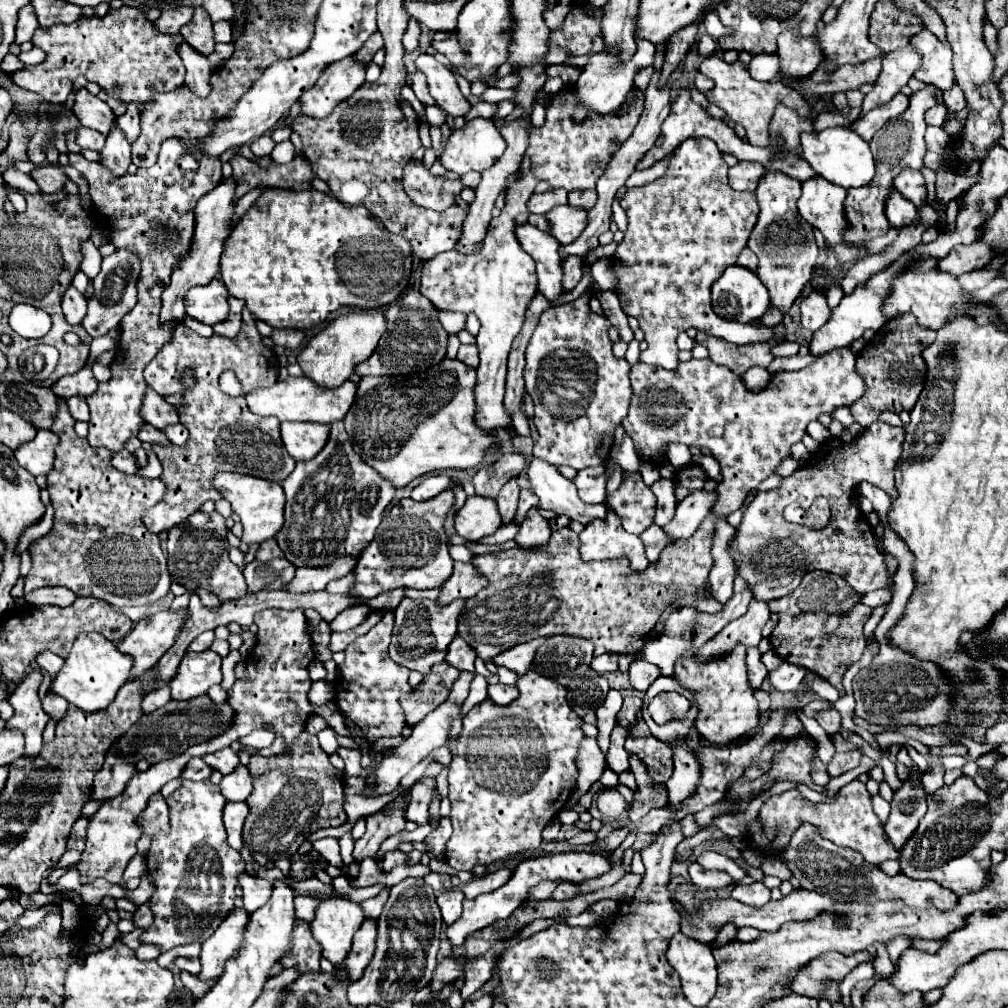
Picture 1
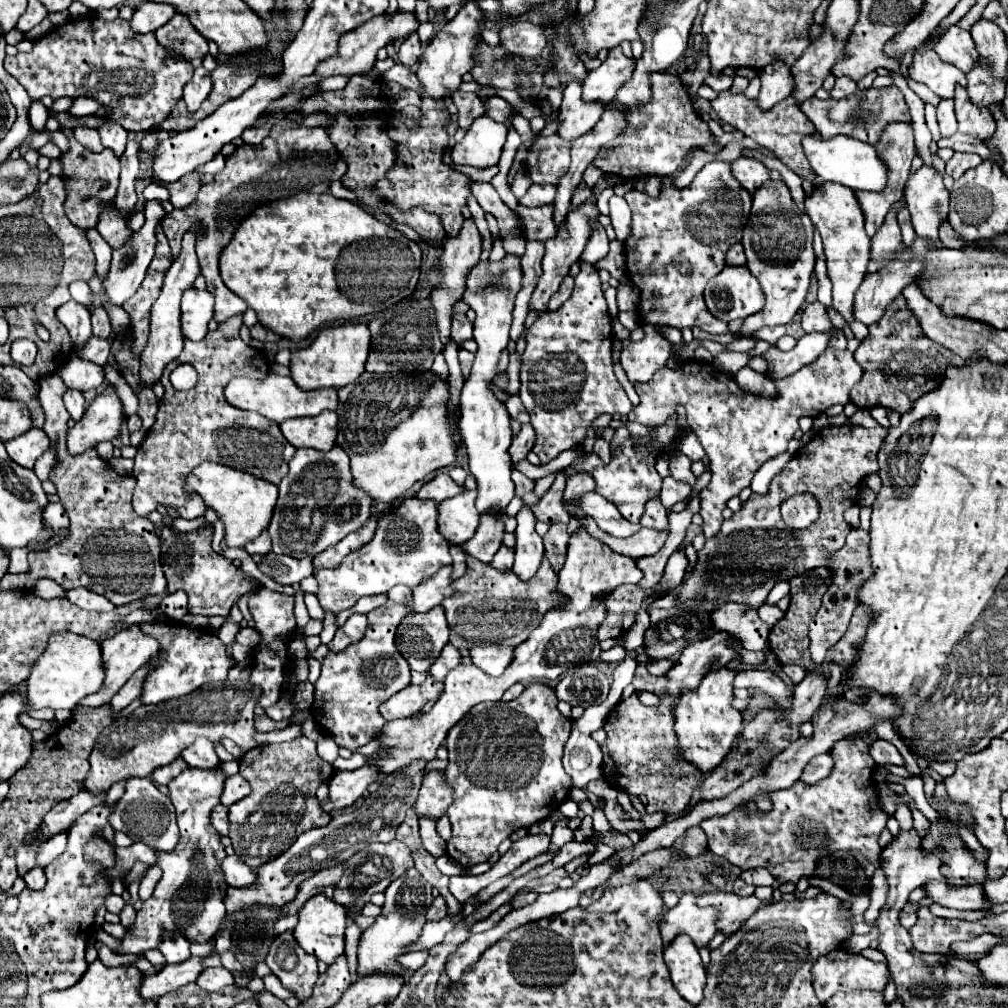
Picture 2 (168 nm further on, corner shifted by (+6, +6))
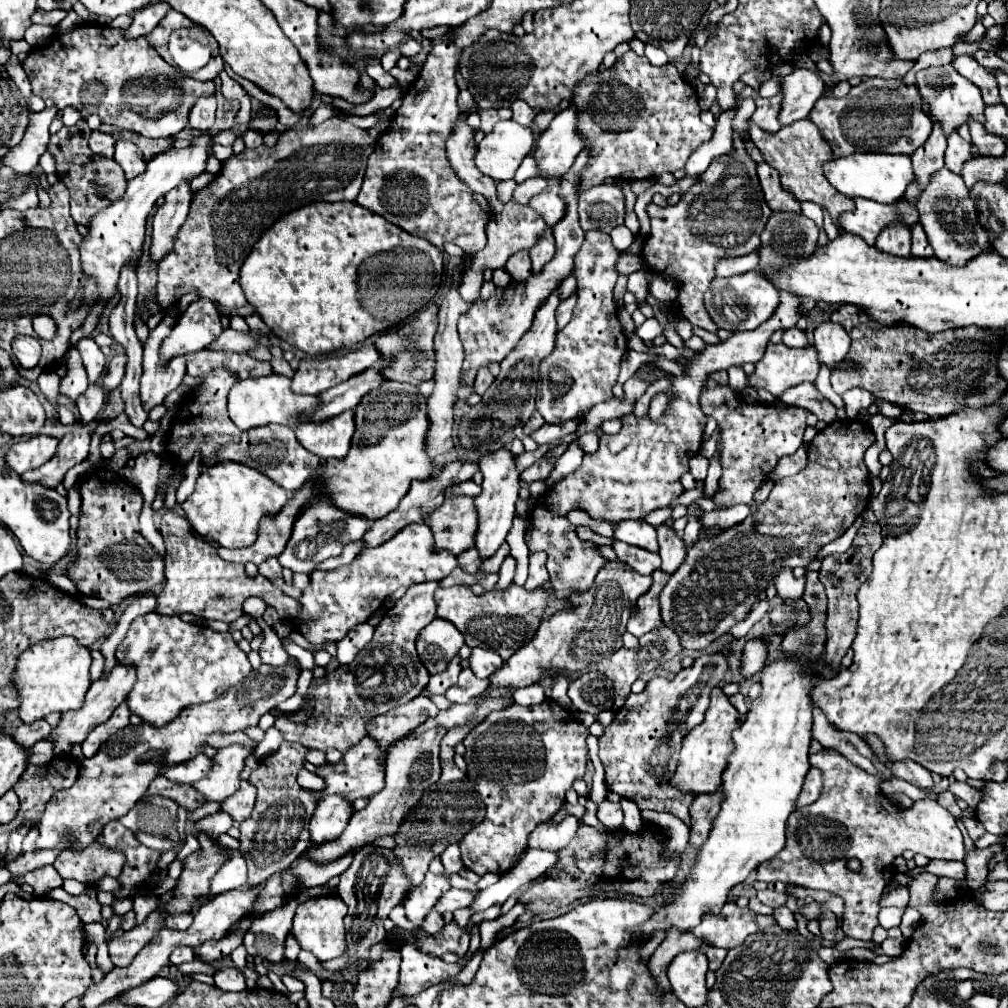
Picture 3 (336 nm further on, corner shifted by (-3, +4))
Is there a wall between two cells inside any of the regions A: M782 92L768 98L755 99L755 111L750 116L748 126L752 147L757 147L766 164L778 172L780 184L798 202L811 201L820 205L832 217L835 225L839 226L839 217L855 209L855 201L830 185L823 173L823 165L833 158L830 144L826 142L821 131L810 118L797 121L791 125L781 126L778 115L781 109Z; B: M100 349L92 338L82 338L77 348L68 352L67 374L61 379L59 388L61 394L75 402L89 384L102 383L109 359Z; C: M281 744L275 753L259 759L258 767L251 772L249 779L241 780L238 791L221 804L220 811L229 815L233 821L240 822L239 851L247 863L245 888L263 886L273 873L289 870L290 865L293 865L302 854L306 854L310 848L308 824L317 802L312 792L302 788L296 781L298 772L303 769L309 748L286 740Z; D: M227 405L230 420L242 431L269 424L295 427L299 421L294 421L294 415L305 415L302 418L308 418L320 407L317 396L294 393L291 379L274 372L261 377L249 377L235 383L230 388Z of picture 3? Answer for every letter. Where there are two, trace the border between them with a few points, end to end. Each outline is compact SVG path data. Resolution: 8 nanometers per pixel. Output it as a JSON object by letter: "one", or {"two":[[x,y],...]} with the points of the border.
{"A":{"two":[[750,123],[753,122],[768,132],[776,131],[781,126]]},"B":{"two":[[77,347],[83,365],[89,383]]},"C":{"two":[[248,780],[256,790],[255,803],[249,816],[240,822]]},"D":"one"}

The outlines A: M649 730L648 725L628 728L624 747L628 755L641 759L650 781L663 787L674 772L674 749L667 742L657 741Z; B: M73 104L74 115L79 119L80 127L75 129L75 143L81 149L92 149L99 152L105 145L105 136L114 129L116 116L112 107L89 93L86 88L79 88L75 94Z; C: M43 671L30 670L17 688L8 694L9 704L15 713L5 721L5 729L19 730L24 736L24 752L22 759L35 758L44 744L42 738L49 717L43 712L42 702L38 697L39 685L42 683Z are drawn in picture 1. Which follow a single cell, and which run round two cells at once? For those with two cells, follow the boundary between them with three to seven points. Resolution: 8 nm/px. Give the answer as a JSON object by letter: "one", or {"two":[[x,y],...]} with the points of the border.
{"A":"one","B":{"two":[[81,126],[94,128],[104,136]]},"C":"one"}

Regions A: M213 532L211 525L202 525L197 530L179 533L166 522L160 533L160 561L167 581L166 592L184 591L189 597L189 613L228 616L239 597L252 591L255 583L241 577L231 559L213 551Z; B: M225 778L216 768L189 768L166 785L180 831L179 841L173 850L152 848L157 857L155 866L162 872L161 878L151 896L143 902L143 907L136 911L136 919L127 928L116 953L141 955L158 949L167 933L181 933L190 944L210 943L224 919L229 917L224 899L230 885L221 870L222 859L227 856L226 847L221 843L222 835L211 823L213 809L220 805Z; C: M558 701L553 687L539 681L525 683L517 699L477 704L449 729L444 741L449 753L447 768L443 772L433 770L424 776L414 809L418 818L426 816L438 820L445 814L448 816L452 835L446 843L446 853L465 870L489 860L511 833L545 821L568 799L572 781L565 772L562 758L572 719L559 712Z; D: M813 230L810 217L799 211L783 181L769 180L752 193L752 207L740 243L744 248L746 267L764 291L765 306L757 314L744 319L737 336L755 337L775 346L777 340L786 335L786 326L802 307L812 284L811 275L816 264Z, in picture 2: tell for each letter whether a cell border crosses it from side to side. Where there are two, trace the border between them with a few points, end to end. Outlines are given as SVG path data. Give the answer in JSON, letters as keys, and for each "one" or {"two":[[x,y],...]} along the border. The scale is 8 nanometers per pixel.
{"A":"one","B":"one","C":{"two":[[443,772],[442,775],[445,783],[451,790],[451,802],[446,808],[446,814]]},"D":{"two":[[786,325],[766,325],[753,336]]}}

